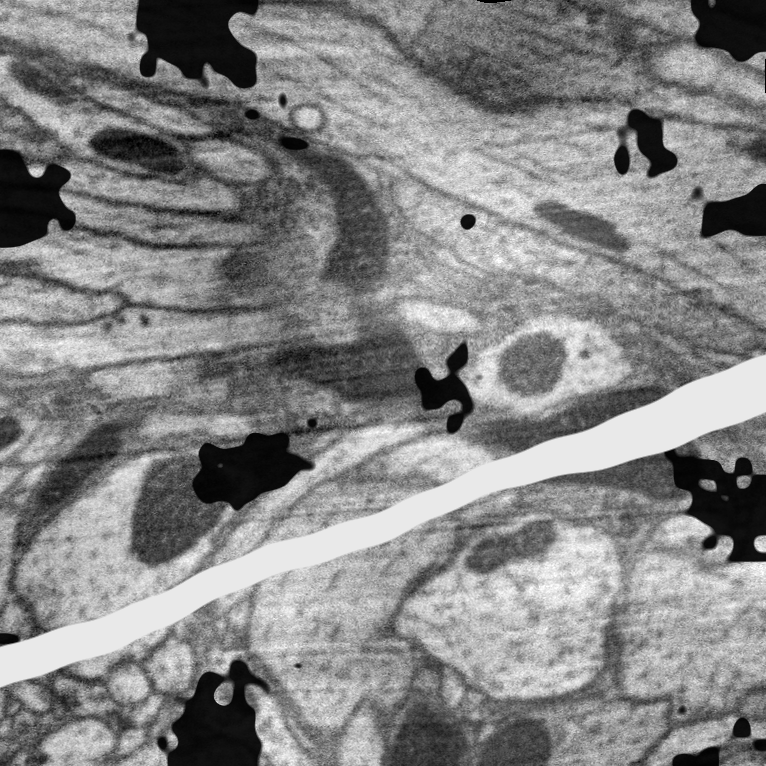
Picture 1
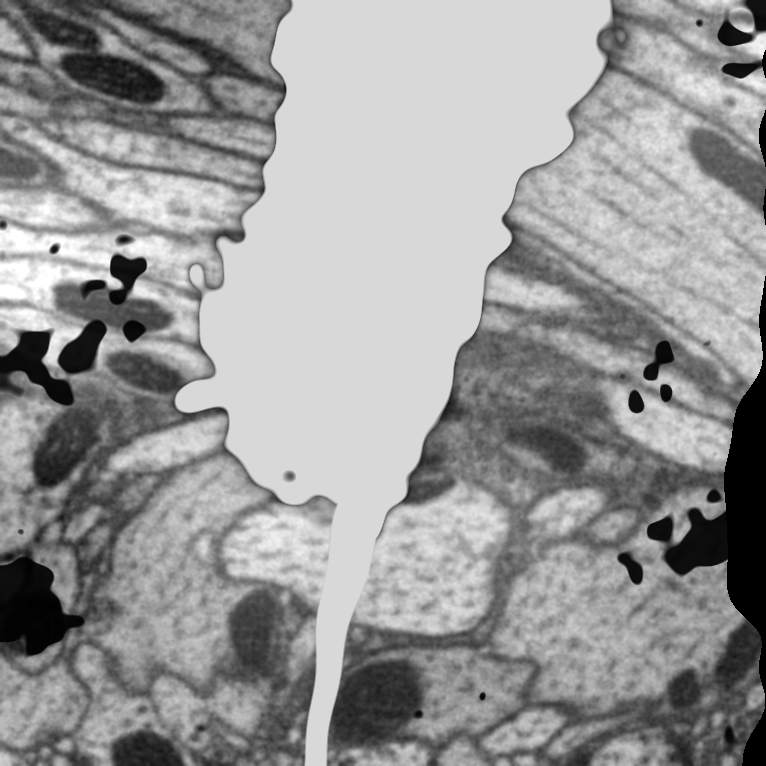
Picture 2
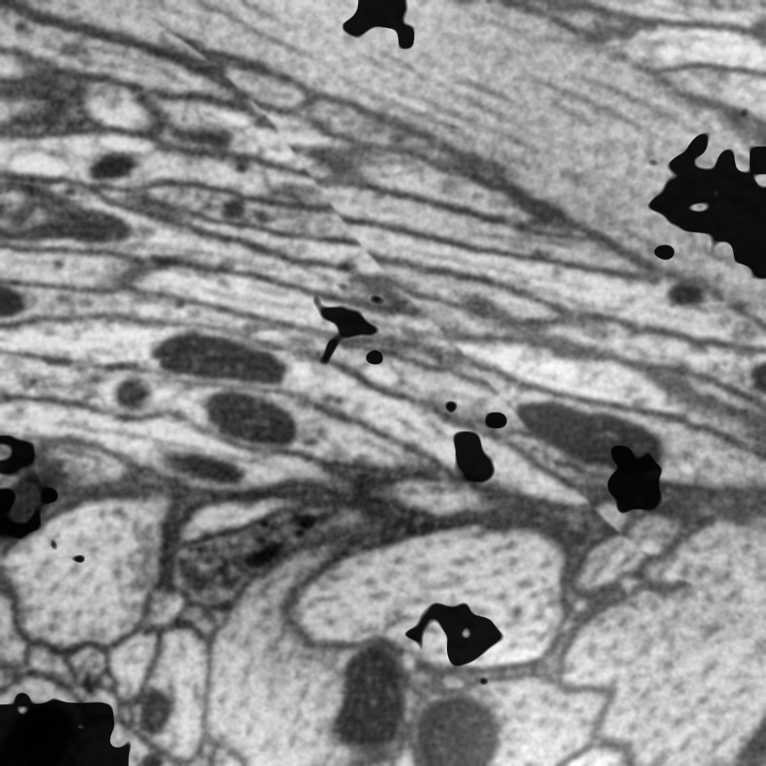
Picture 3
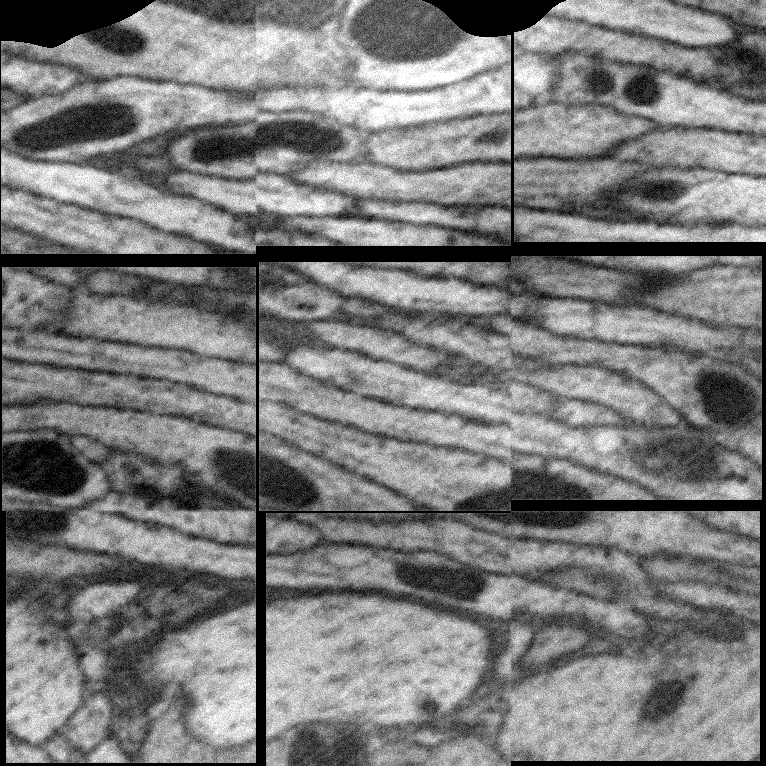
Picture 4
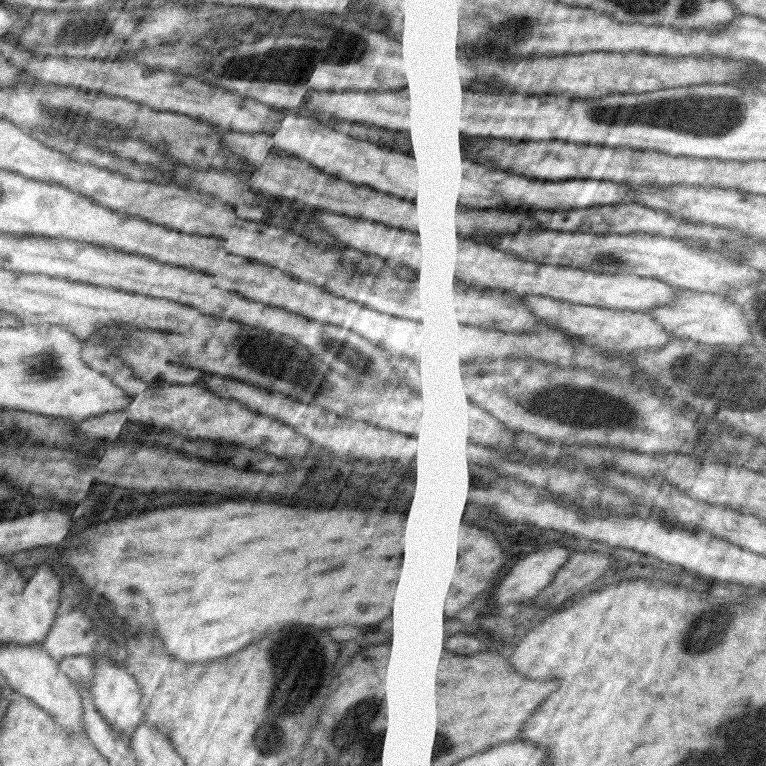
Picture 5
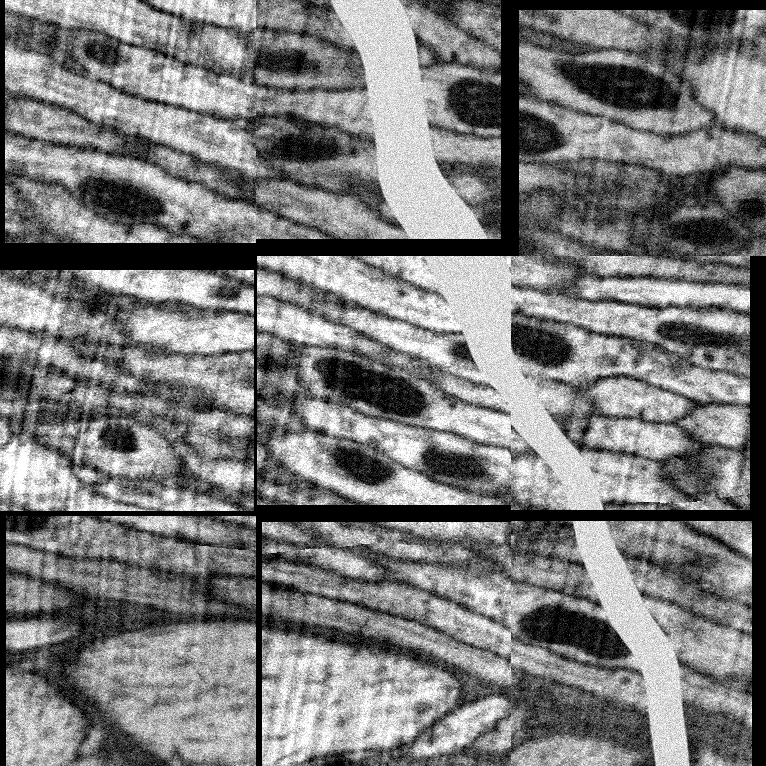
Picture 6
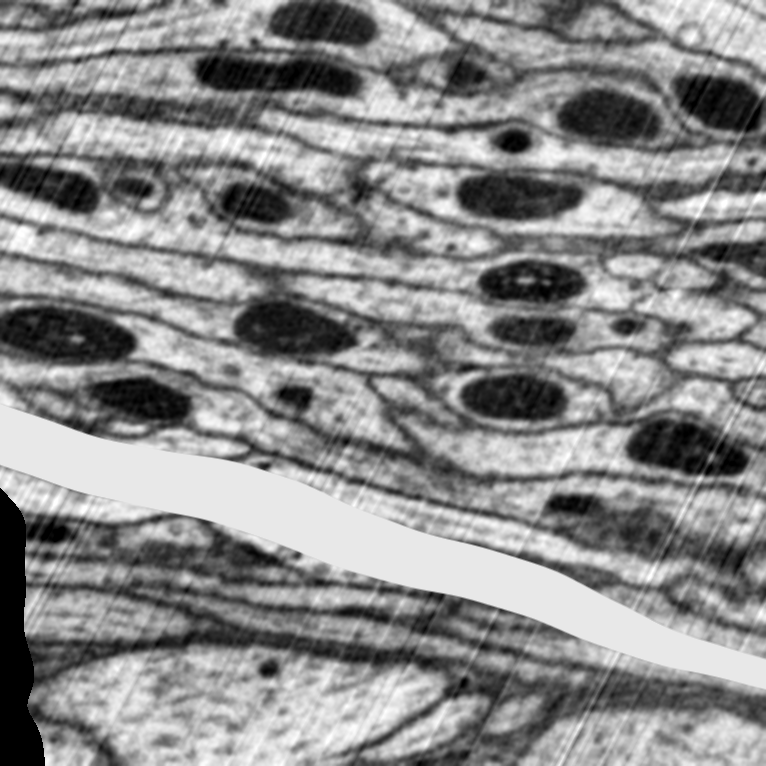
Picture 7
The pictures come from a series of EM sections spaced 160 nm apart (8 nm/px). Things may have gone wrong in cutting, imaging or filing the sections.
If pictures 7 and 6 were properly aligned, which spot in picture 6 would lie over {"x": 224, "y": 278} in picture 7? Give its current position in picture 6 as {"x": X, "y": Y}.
{"x": 184, "y": 323}

